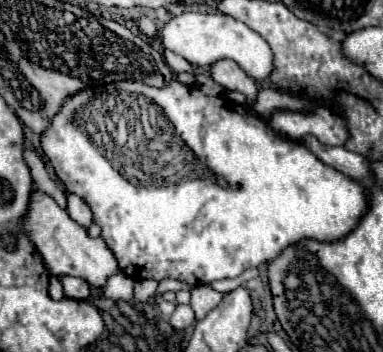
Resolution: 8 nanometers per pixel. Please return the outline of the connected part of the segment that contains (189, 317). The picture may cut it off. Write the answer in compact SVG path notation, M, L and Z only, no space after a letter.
M178 304L176 310L174 310L172 316L170 316L170 326L176 328L176 330L186 330L188 326L194 324L194 320L196 320L196 318L194 318L194 310L192 310L190 306Z

